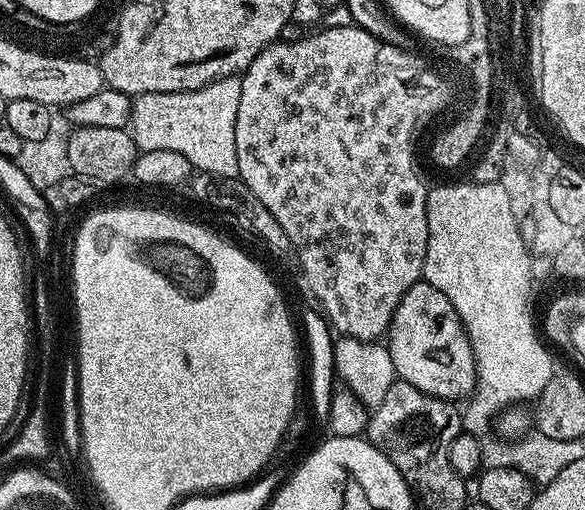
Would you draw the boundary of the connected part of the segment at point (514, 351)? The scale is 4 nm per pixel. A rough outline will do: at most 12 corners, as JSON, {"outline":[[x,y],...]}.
{"outline":[[433,185],[422,278],[476,361],[462,426],[539,398],[553,351],[520,330],[531,290],[496,186]]}

